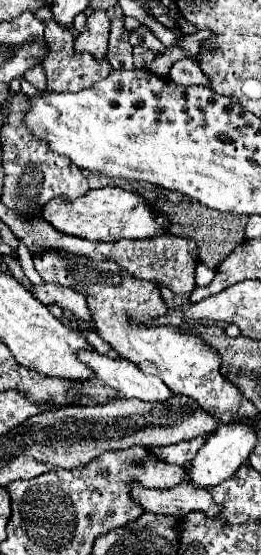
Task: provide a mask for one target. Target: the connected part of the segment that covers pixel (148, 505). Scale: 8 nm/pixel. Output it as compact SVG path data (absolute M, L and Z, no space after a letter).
M183 483L173 489L145 489L143 485L129 485L129 495L141 505L141 509L157 515L175 515L183 517L189 511L203 511L209 517L215 517L221 507L213 503L207 489L193 489L193 485Z

